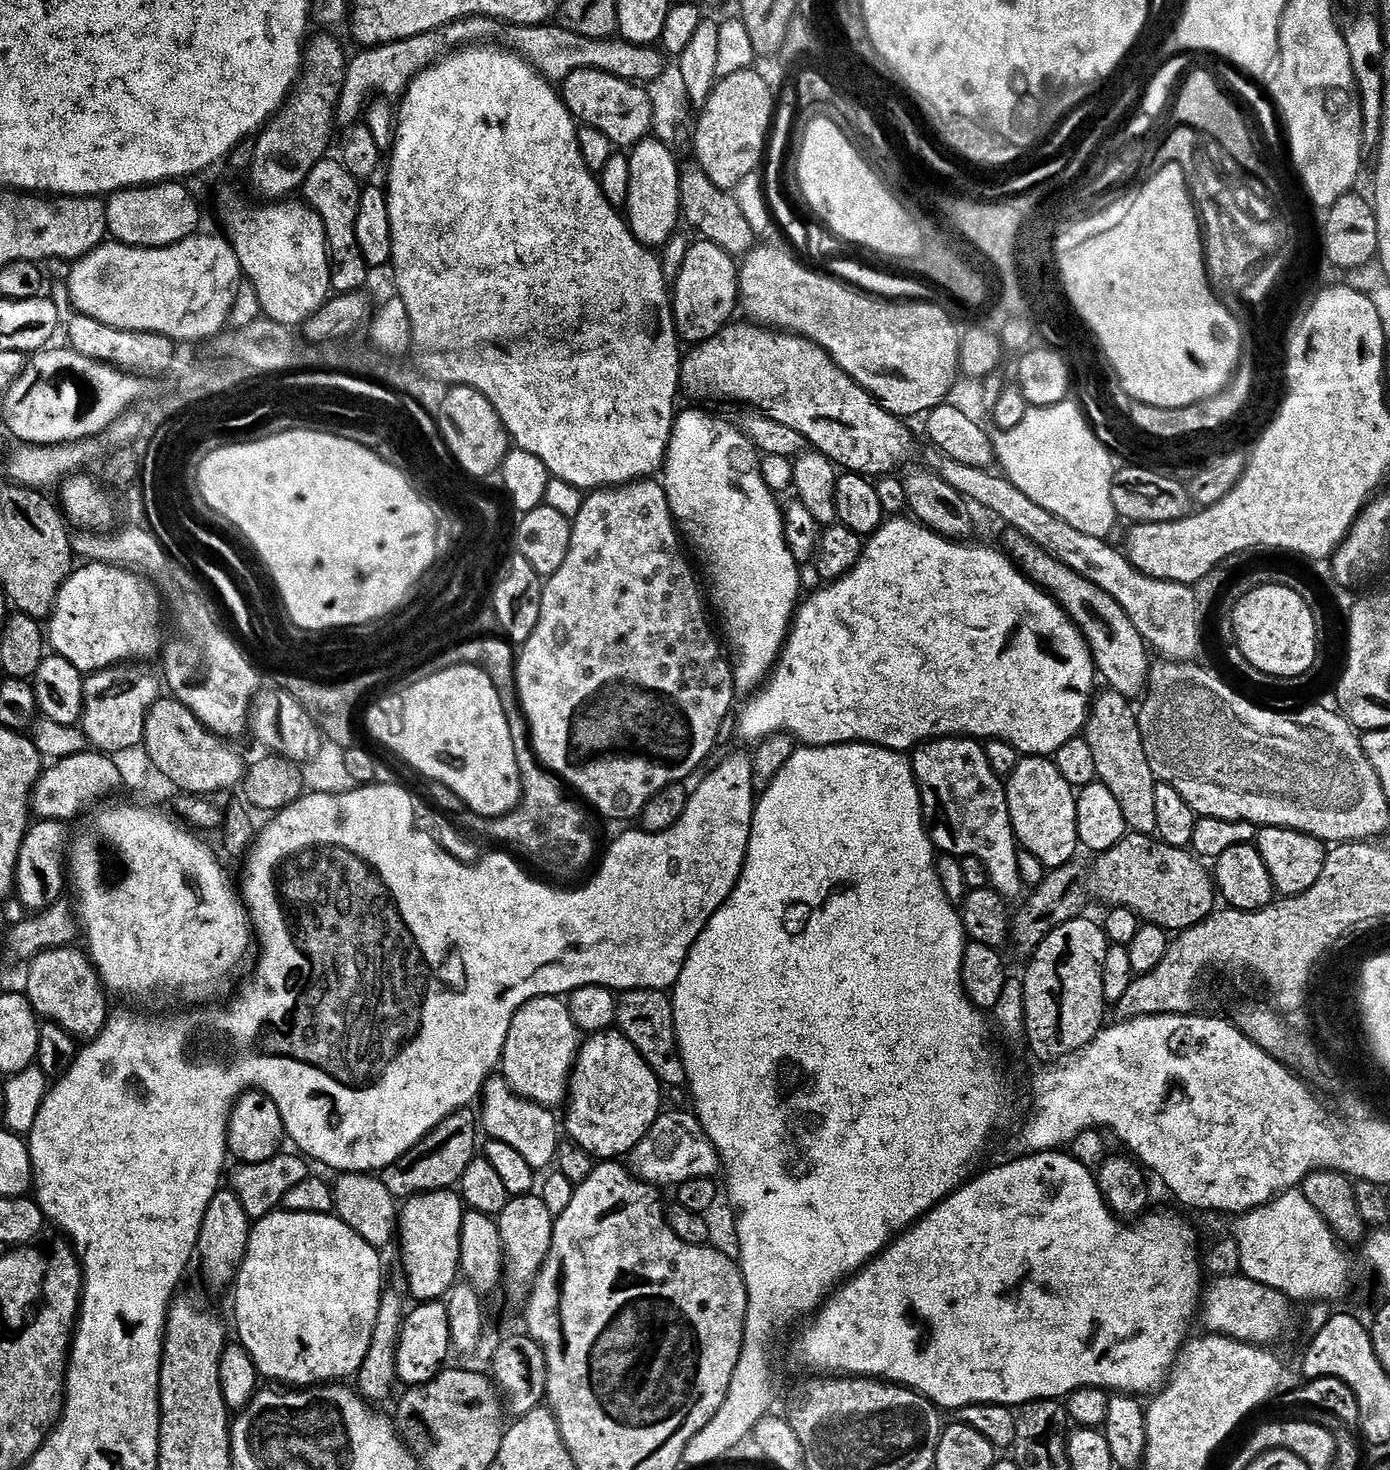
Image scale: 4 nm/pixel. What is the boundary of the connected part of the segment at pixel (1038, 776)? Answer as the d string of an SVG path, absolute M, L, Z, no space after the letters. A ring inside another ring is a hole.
M1024 756L1018 762L1018 766L1006 778L1006 791L1008 794L1008 813L1010 814L1010 822L1012 823L1012 833L1016 836L1019 847L1024 848L1032 856L1037 856L1044 864L1049 864L1049 869L1063 869L1068 863L1067 860L1075 854L1078 849L1078 841L1076 839L1076 797L1078 795L1077 789L1070 782L1066 782L1066 778L1062 776L1060 771L1056 768L1055 763L1051 759L1043 756Z

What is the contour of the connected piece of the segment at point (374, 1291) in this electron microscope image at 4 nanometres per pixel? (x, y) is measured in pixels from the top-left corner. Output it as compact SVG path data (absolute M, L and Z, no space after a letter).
M273 1210L266 1213L264 1216L259 1217L251 1225L250 1231L248 1233L248 1249L244 1252L244 1259L240 1262L240 1267L236 1274L236 1279L234 1281L234 1289L236 1288L236 1328L240 1331L240 1336L238 1336L239 1343L243 1344L245 1350L247 1350L248 1355L256 1361L256 1366L261 1377L269 1376L269 1381L279 1382L284 1386L304 1386L309 1382L336 1382L341 1378L348 1378L344 1376L355 1377L359 1373L360 1368L364 1365L364 1359L366 1354L370 1350L370 1342L372 1341L372 1335L374 1334L374 1326L378 1320L378 1306L380 1305L380 1296L384 1293L386 1287L386 1276L384 1280L384 1264L380 1261L380 1256L382 1256L381 1249L375 1248L370 1242L366 1242L366 1238L362 1238L356 1233L356 1229L351 1228L347 1222L341 1220L339 1216L335 1214L329 1214L327 1212L293 1212L289 1210Z

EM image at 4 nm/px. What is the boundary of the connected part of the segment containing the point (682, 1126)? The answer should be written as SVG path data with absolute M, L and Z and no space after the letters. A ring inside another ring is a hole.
M691 1111L668 1112L660 1115L648 1128L630 1153L630 1168L635 1175L653 1186L673 1184L679 1186L688 1180L703 1180L715 1177L717 1168L721 1167L720 1156L710 1138L704 1132L704 1127Z

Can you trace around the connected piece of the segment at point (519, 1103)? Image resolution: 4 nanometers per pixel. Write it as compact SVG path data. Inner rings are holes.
M503 1078L489 1079L482 1089L482 1101L484 1100L484 1120L482 1116L482 1128L489 1133L491 1139L501 1140L503 1144L509 1144L529 1169L544 1168L548 1163L555 1161L558 1149L562 1143L562 1136L556 1133L556 1116L551 1107L538 1104L525 1096L520 1096L508 1085Z

